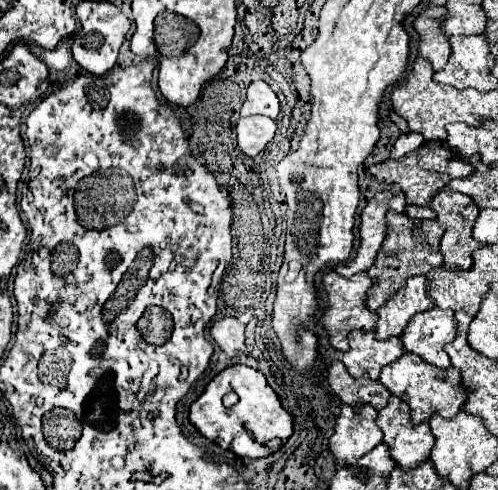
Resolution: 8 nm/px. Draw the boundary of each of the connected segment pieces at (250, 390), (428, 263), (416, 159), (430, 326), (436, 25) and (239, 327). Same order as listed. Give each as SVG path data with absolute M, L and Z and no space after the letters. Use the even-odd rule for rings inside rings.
M232 365L220 371L204 389L204 393L190 407L192 425L210 441L218 443L222 449L228 449L240 457L266 457L272 451L264 447L270 439L286 441L292 435L292 417L282 407L274 389L266 383L266 377L246 365ZM234 391L238 403L230 409L222 405L222 397Z
M390 211L386 215L386 239L376 255L374 265L368 269L370 279L374 279L374 287L366 293L366 307L370 311L376 311L382 307L410 277L414 275L426 275L430 269L442 265L442 255L438 253L440 237L444 235L444 229L438 221L418 221L410 219L404 213Z
M426 141L424 145L420 145L416 151L406 153L400 159L388 159L384 163L376 163L370 169L370 175L384 181L392 181L396 185L400 185L400 189L406 195L406 203L410 205L424 205L428 203L448 181L456 179L456 177L468 177L474 173L472 165L454 157L452 149L446 147L446 143L442 141Z
M436 307L414 315L408 321L404 333L400 335L406 351L416 353L426 363L432 363L440 369L450 367L450 357L446 355L444 345L448 345L454 337L456 337L454 313Z
M432 7L424 9L414 19L414 29L418 33L418 55L428 59L434 67L434 71L440 71L448 57L450 57L450 43L444 31L440 29L440 23L446 19L444 7Z
M236 317L218 319L210 327L210 337L218 343L218 347L228 357L236 357L236 355L246 351L246 345L244 345L244 325Z

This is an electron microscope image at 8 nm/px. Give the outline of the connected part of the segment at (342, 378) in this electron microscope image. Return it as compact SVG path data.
M334 361L330 365L328 385L342 403L348 403L352 407L372 405L376 411L380 411L390 399L390 391L380 381L372 381L370 377L364 379L350 377L342 361Z

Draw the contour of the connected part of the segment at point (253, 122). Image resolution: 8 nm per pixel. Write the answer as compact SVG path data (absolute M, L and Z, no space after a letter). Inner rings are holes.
M252 115L252 117L242 117L238 121L238 147L244 155L256 157L274 137L276 133L276 123L274 119L268 119L264 115Z

